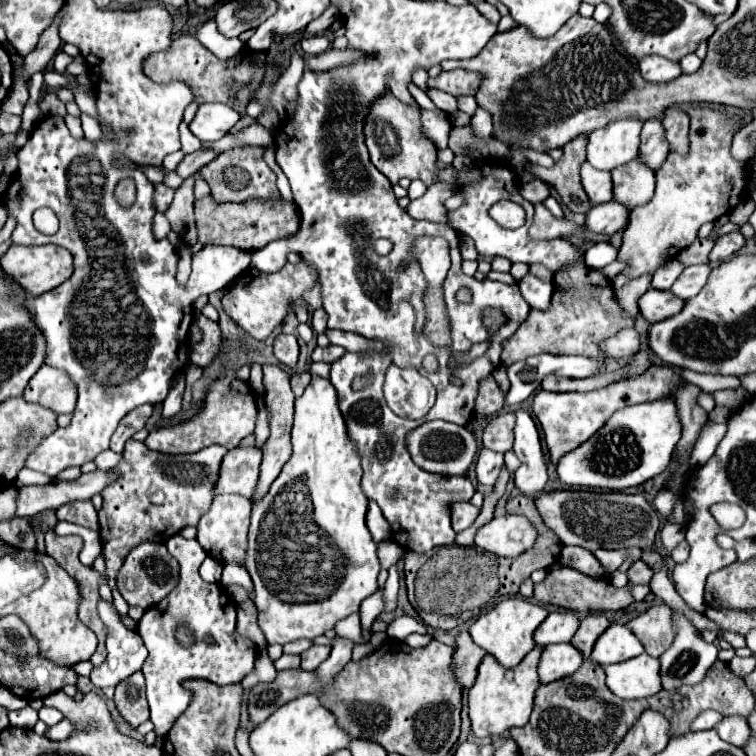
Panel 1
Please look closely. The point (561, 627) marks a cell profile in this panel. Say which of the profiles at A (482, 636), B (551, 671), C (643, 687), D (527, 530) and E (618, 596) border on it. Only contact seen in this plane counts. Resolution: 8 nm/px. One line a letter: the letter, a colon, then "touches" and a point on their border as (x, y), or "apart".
A: touches (538, 628)
B: touches (557, 643)
C: apart
D: apart
E: touches (568, 609)

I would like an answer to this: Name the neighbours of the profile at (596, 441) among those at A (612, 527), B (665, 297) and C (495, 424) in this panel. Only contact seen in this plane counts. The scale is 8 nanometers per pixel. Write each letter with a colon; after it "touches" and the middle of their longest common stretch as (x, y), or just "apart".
A: touches (614, 491)
B: apart
C: apart

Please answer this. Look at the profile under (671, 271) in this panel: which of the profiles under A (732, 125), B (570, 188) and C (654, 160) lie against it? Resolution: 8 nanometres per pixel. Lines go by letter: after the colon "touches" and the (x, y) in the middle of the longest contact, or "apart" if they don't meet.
A: touches (663, 261)
B: apart
C: apart

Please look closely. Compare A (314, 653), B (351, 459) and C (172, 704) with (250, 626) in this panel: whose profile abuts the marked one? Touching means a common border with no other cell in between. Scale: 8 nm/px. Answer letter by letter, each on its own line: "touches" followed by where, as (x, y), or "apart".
A: apart
B: touches (257, 621)
C: touches (241, 633)

